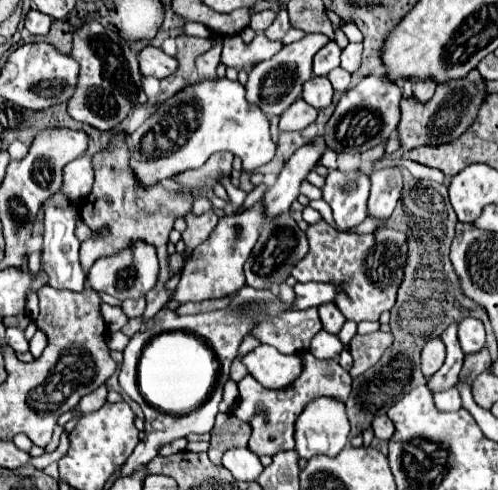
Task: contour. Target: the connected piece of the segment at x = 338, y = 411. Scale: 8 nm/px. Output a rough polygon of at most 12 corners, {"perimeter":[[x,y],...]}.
{"perimeter":[[313,399],[295,423],[299,457],[335,457],[349,441],[345,403]]}

